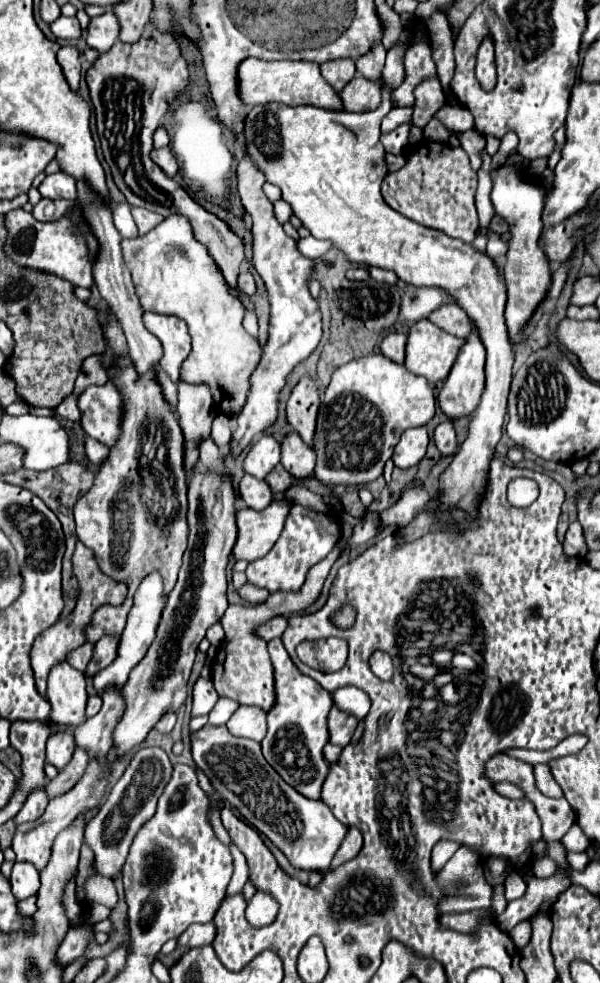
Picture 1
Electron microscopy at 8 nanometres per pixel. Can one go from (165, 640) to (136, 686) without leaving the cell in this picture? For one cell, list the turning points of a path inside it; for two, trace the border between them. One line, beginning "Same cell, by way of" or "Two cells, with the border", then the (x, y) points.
Same cell, by way of (152, 655)

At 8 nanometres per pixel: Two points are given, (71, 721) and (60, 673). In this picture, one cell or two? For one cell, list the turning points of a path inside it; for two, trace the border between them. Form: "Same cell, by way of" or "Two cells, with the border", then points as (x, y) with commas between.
Same cell, by way of (62, 693)

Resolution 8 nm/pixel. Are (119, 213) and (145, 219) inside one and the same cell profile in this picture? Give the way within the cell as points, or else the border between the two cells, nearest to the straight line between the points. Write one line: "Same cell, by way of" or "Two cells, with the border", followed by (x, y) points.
Two cells, with the border (130, 207), (135, 224), (137, 225), (139, 231), (139, 235)

